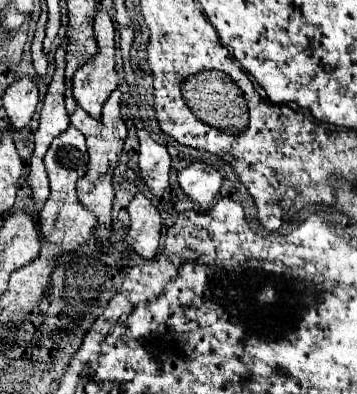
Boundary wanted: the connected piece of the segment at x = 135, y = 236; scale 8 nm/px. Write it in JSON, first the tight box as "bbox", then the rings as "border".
{"bbox":[125,192,163,258],"border":[[[143,192],[135,194],[127,210],[131,216],[131,228],[125,242],[139,256],[153,258],[159,248],[159,238],[161,238],[161,228],[163,228],[161,212]]]}

